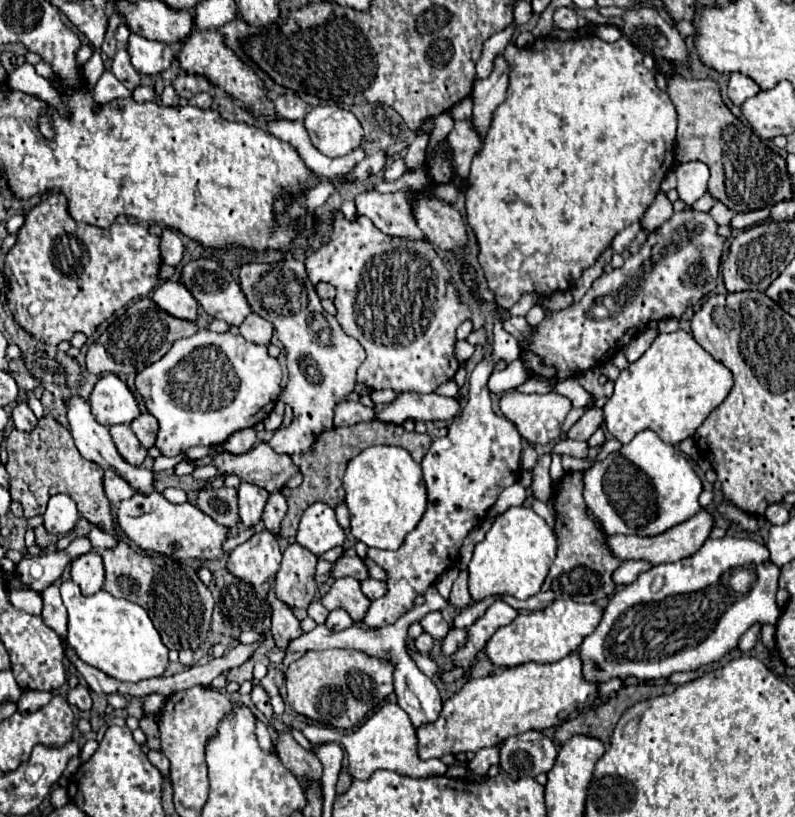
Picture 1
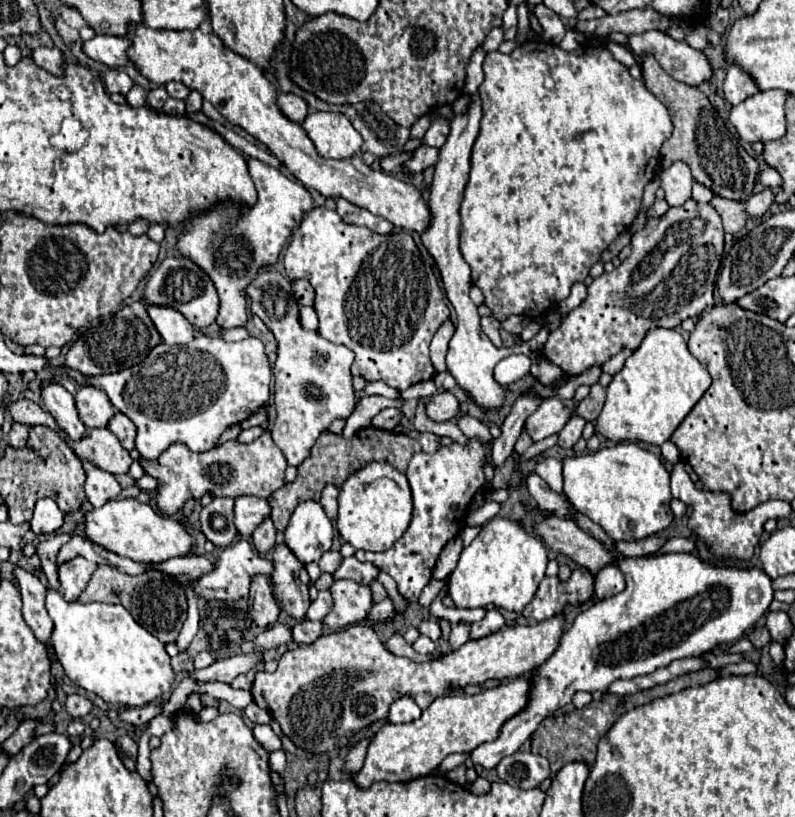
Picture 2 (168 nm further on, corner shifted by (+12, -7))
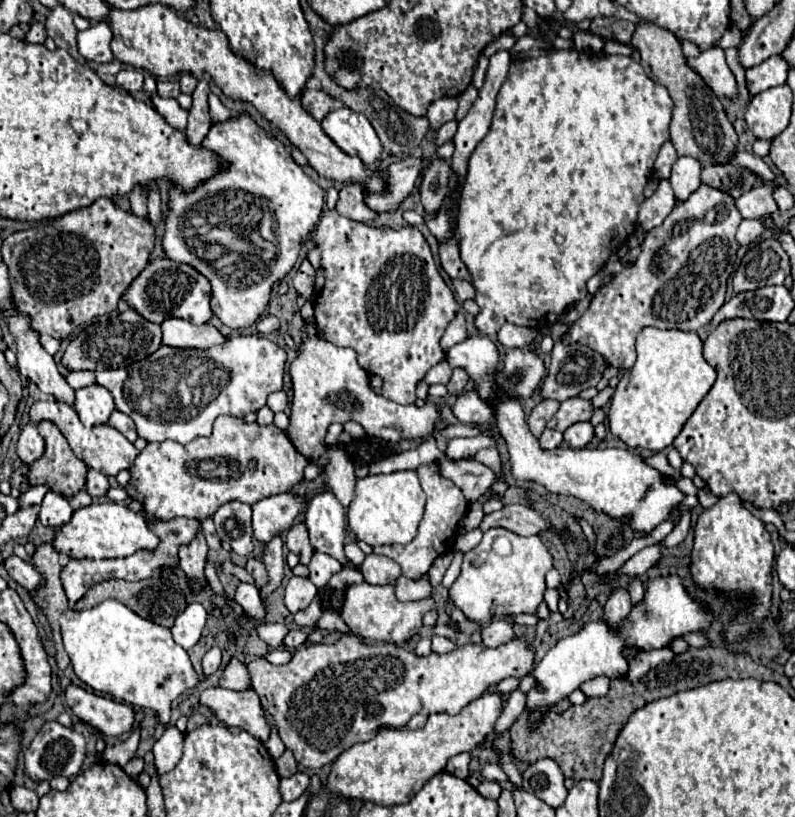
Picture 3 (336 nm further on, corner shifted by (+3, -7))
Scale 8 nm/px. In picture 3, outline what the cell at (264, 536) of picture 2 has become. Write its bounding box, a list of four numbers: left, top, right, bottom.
[261,537,285,601]

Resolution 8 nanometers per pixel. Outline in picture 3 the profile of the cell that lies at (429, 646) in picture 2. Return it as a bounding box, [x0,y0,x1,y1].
[433,635,457,653]

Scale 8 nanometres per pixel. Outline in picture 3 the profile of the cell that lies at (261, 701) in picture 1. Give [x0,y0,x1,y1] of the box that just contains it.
[265,715,285,759]

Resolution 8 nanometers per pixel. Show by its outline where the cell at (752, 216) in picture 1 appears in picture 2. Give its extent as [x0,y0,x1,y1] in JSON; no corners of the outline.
[744,189,774,219]

